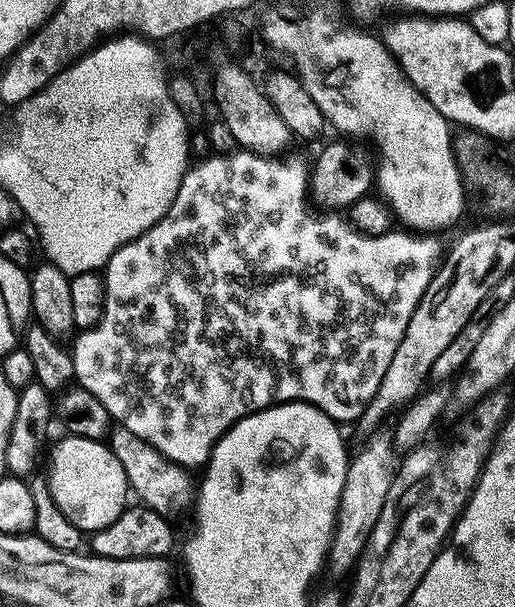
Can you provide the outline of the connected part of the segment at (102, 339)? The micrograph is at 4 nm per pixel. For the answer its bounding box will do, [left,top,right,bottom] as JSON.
[71,151,443,471]

